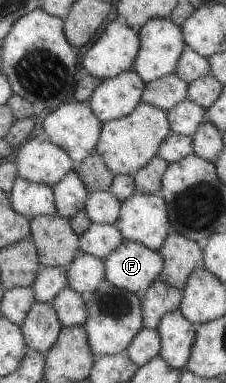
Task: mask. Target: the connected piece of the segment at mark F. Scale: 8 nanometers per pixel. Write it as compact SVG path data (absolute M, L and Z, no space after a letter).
M122 240L103 258L104 279L110 286L140 295L154 282L162 265L158 251Z

